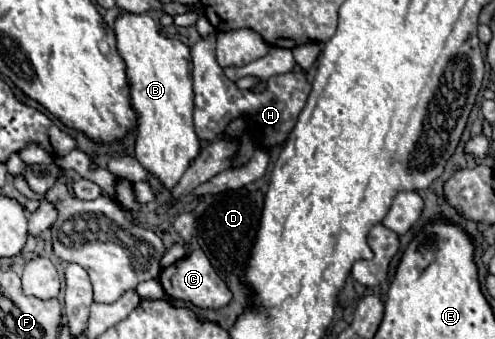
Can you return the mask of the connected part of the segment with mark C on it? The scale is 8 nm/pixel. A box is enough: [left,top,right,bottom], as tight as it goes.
[161,249,231,309]

